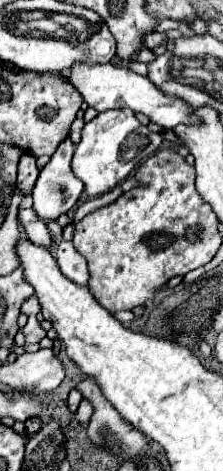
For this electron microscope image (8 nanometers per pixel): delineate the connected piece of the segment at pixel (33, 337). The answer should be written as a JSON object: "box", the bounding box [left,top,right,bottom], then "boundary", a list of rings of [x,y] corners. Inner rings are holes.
{"box":[22,315,46,345],"boundary":[[[30,315],[30,317],[28,317],[28,323],[26,323],[26,327],[24,327],[22,331],[24,331],[24,335],[26,335],[26,345],[30,345],[30,343],[40,343],[40,341],[46,337],[46,331],[40,327],[36,315]]]}

